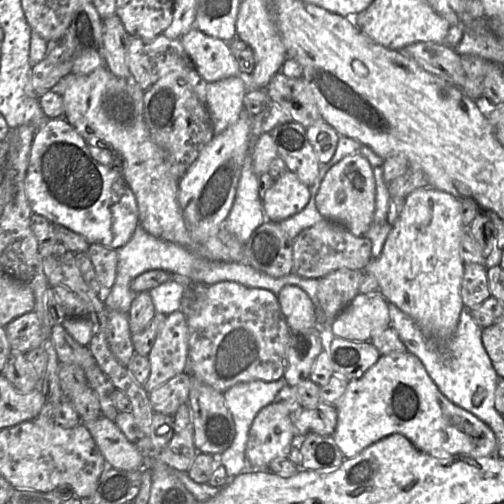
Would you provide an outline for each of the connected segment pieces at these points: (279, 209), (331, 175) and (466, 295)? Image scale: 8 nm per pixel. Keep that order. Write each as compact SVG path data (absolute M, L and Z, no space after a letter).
M286 170L275 179L263 198L266 219L281 222L302 211L310 199L310 187L296 174Z
M355 153L344 157L325 175L316 195L316 207L324 219L343 225L353 235L364 236L375 213L376 183L373 167L368 159Z
M466 263L460 288L464 308L472 310L491 296L487 269L484 265Z

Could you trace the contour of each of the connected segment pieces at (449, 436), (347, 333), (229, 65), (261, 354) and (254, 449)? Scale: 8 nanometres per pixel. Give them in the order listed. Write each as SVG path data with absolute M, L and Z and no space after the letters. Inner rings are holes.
M407 351L381 355L359 379L348 382L344 394L333 405L337 409L337 424L332 437L345 458L355 457L366 447L393 433L404 435L417 449L435 456L496 455L497 441L490 427L447 399L430 378L420 359Z
M380 292L358 293L330 322L335 337L366 342L390 327L389 302Z
M191 28L180 37L199 75L208 83L242 75L228 43Z
M221 281L208 286L205 306L195 314L194 317L188 317L188 368L187 372L197 377L205 384L213 387L219 392L224 393L230 387L241 383L255 380L265 382L274 382L280 380L284 376L287 364L287 350L290 338L290 329L281 311L277 295L266 289L246 287L242 284L233 281Z
M275 402L263 407L250 427L247 466L268 469L272 462L288 459L294 437L292 414Z

